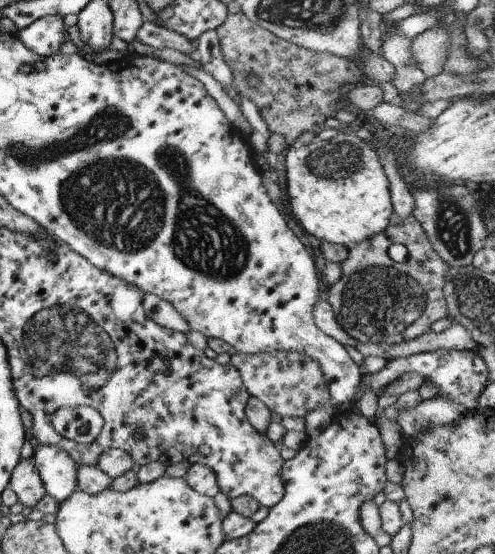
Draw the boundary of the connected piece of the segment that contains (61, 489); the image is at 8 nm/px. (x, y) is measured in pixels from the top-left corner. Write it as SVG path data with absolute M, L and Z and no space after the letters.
M39 444L30 457L44 485L47 495L58 501L58 505L76 489L76 463L58 445Z

